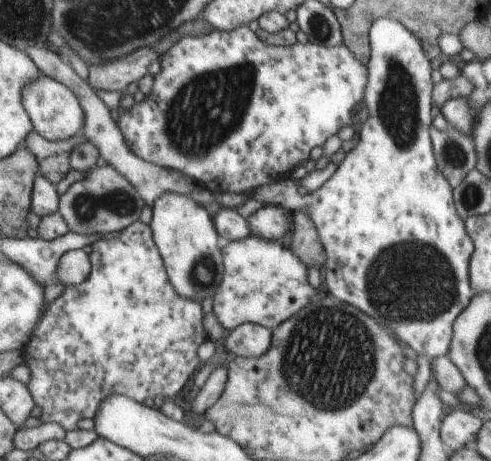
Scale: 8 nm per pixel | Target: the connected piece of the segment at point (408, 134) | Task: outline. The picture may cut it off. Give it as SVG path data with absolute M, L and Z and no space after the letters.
M381 17L373 22L370 27L370 58L368 65L368 80L364 91L363 106L367 107L370 113L369 119L364 122L361 133L359 133L359 143L356 147L347 152L346 157L340 163L339 168L333 176L314 192L306 194L304 197L297 193L298 187L293 185L291 177L279 179L274 182L259 186L257 191L253 192L251 197L258 201L265 202L267 206L277 206L282 209L294 212L295 210L305 210L313 220L317 228L322 246L326 253L326 262L324 271L329 271L329 293L335 295L340 302L352 305L362 312L373 317L379 325L385 327L387 331L395 335L397 343L407 345L413 349L412 355L423 355L429 360L439 356L445 356L448 352L452 338L452 325L456 317L469 305L471 298L474 297L470 286L469 264L471 254L474 250L474 243L465 229L464 219L456 210L452 187L445 179L445 176L438 170L435 155L430 138L432 93L434 90L433 81L431 81L431 71L433 70L432 62L425 55L424 48L421 47L420 40L416 38L408 29L403 27L404 24L397 23L391 18Z

